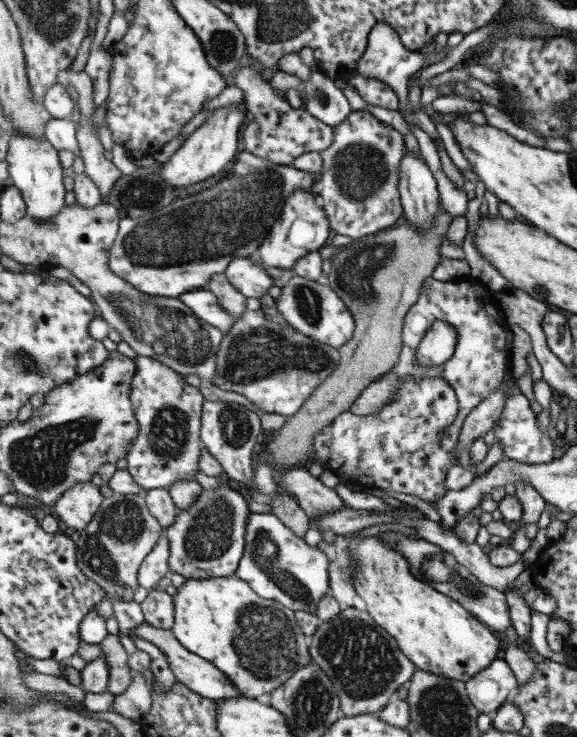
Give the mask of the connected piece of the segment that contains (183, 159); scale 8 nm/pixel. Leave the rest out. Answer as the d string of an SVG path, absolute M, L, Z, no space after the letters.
M237 103L217 107L211 117L207 117L200 127L196 128L173 155L162 164L159 175L175 187L189 187L203 182L215 174L219 175L239 156L239 136L245 122L245 113Z

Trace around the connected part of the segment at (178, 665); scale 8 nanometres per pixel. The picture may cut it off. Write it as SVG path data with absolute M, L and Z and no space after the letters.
M143 622L139 628L135 628L131 634L131 638L140 638L140 640L147 640L153 642L161 652L166 654L167 660L170 662L171 670L173 670L179 683L187 685L193 692L201 694L211 700L225 700L225 698L239 698L245 696L245 693L227 677L224 673L213 664L210 660L205 660L202 656L191 652L185 648L181 642L173 635L171 630L162 630L161 628L154 628L149 622Z

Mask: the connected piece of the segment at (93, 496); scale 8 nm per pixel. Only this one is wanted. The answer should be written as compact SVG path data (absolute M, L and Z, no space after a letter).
M93 482L77 483L56 501L54 506L59 520L66 527L77 532L83 531L94 520L95 514L101 509L105 500L100 486Z

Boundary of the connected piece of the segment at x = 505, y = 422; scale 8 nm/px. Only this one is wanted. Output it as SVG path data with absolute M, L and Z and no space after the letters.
M517 384L511 386L507 391L507 402L503 408L503 415L498 420L493 434L503 448L503 454L507 459L517 460L523 464L549 464L553 462L553 440L552 433L541 430L539 420L537 420L538 410L531 408L531 403L527 396L519 390Z

